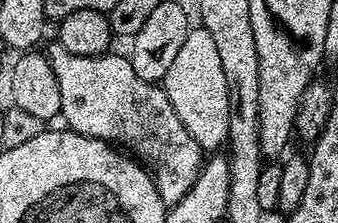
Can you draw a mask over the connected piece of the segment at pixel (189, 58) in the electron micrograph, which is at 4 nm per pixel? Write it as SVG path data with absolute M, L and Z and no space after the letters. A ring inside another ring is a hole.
M202 26L189 30L187 42L179 50L175 62L171 62L171 70L167 70L163 87L171 106L175 106L175 114L179 114L179 122L187 126L191 138L199 142L203 150L217 150L229 138L229 99L227 98L227 78L223 65L219 62L219 49L215 46L215 38L207 34Z

